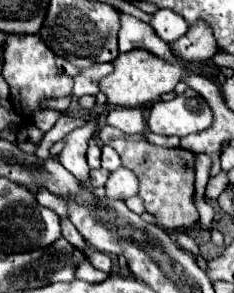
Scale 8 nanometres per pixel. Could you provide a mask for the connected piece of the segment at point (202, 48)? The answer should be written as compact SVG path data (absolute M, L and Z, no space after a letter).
M194 24L170 46L172 52L176 52L176 56L184 62L206 62L218 52L212 30L206 24Z

